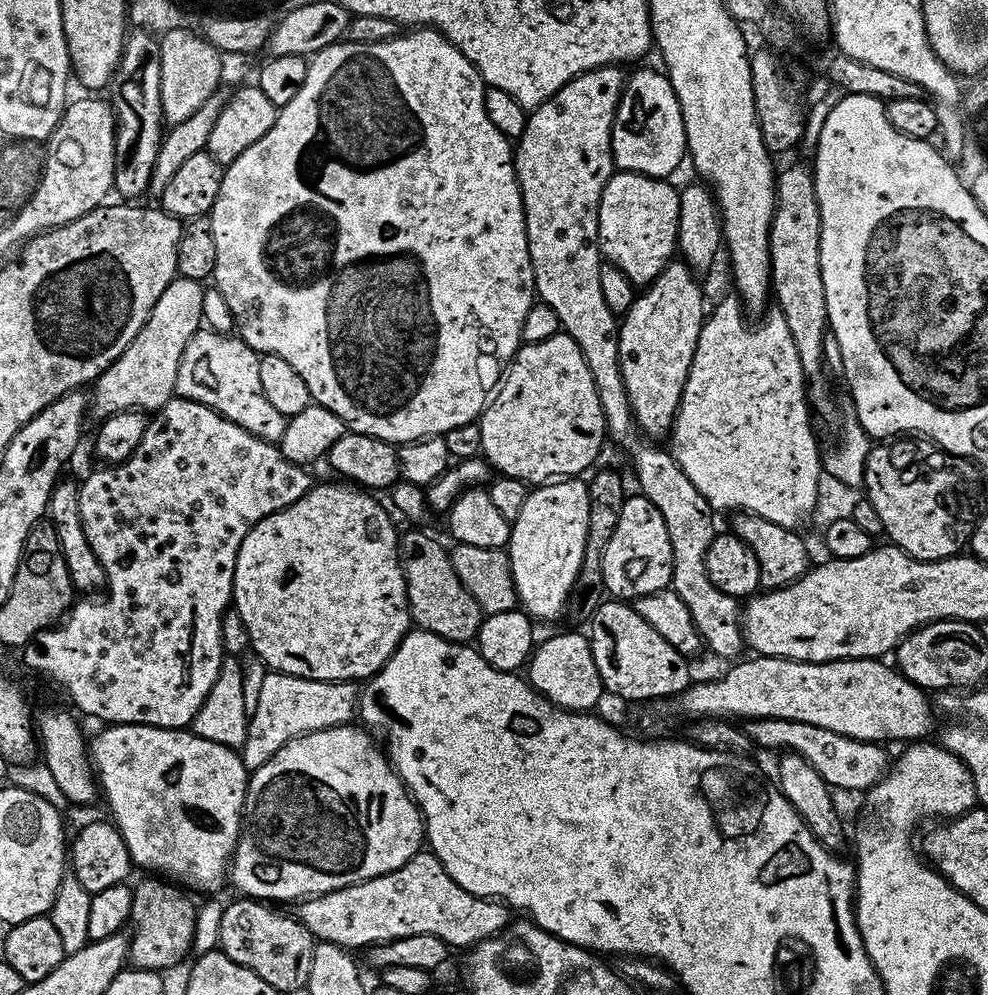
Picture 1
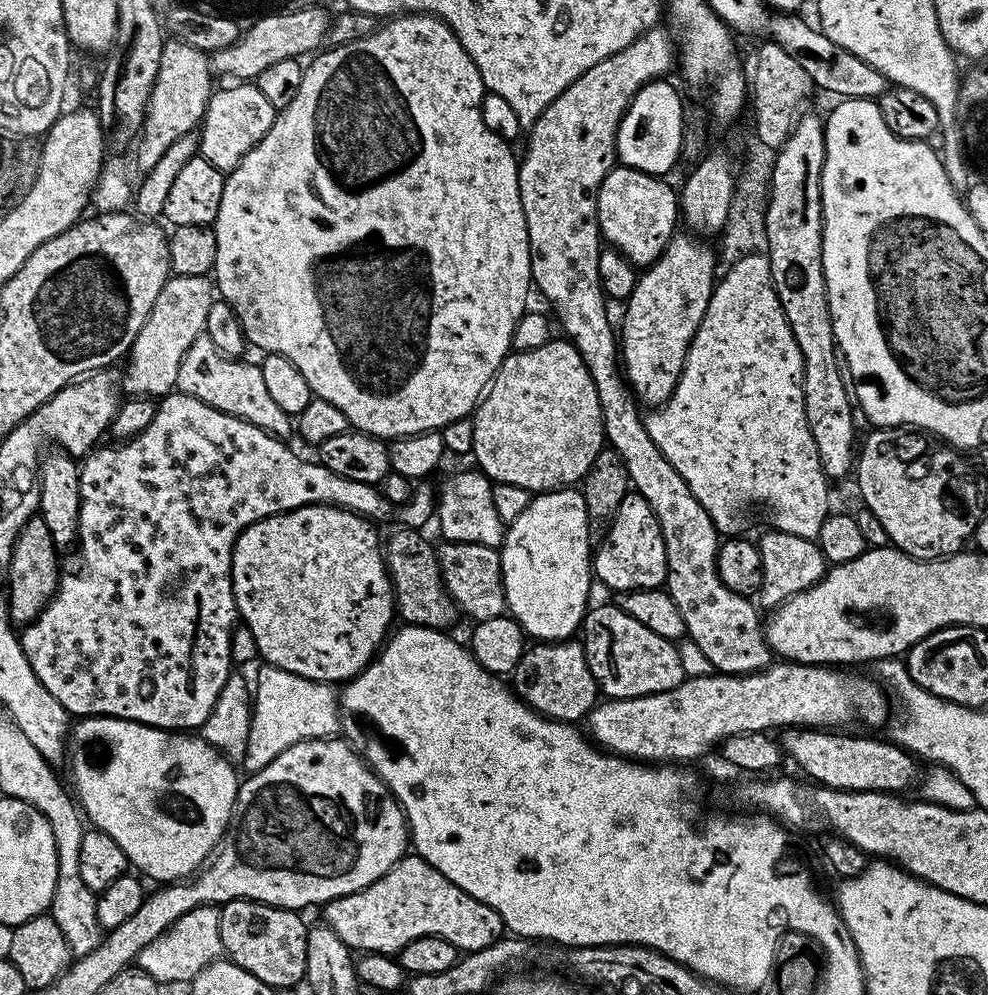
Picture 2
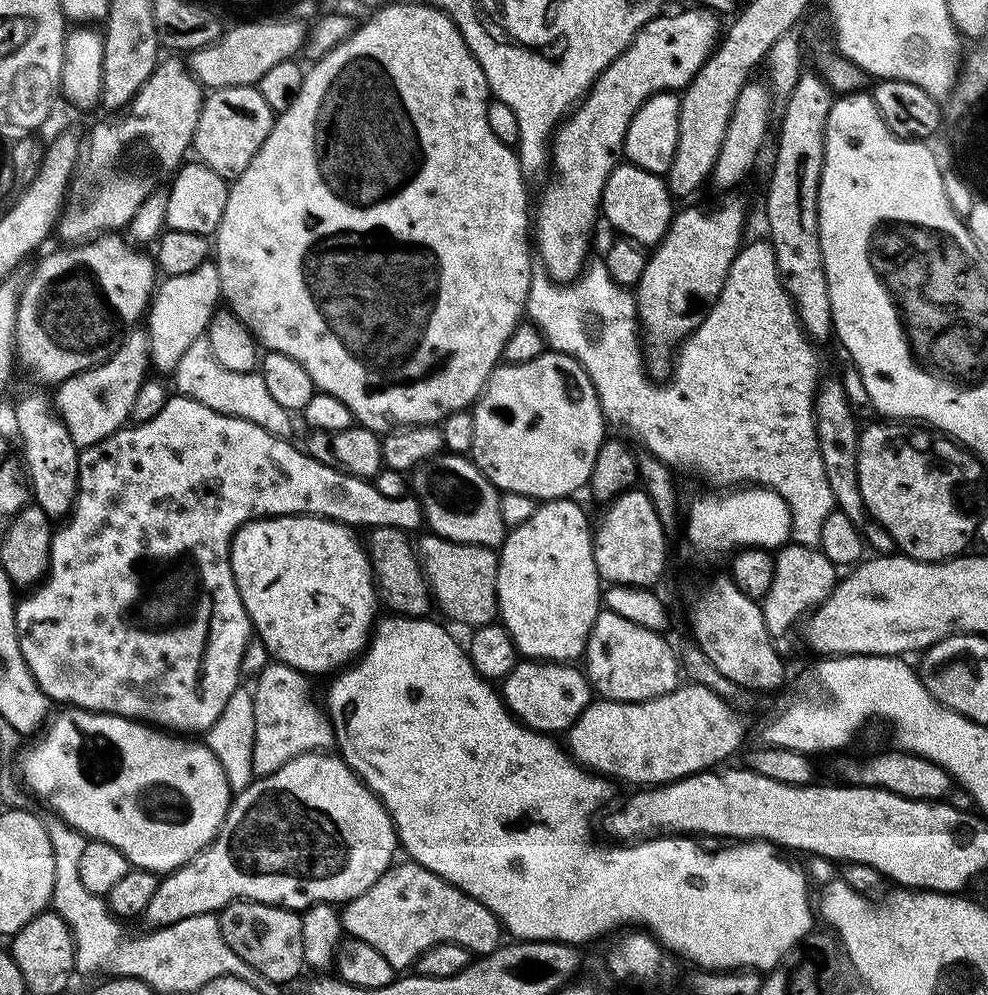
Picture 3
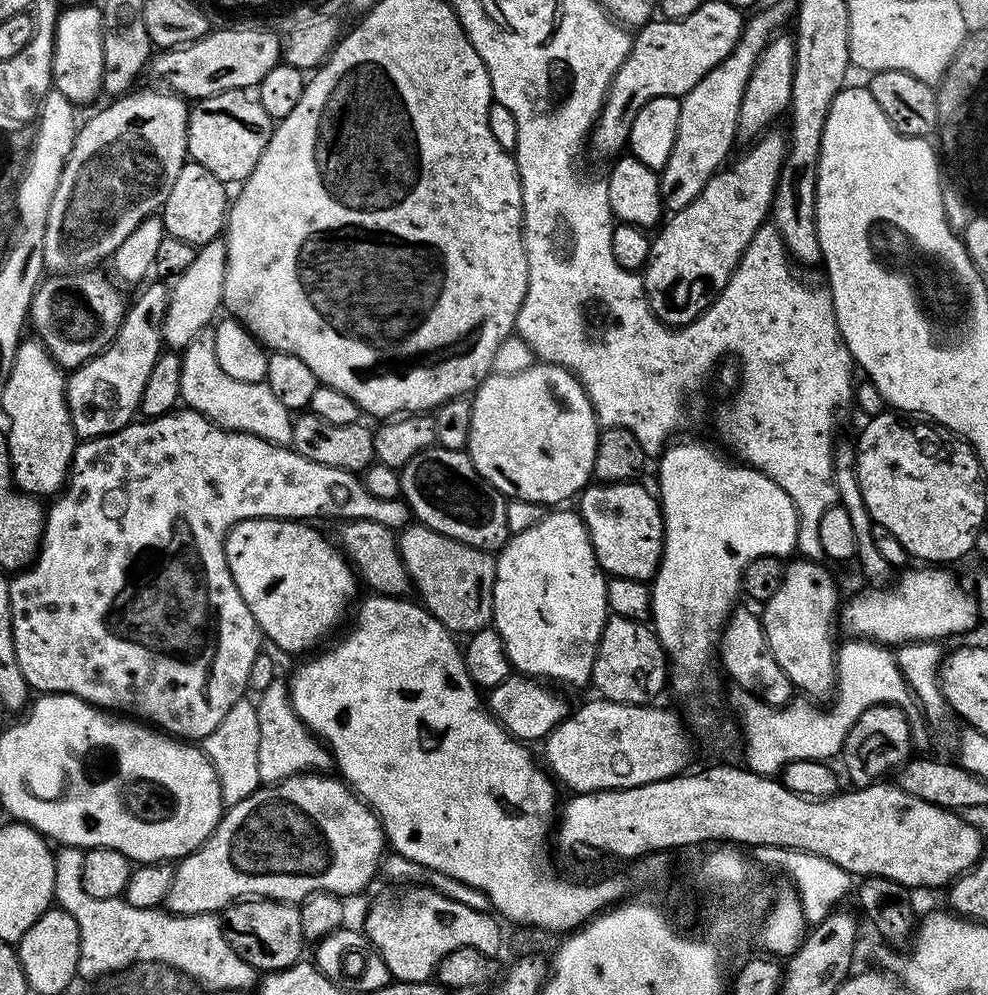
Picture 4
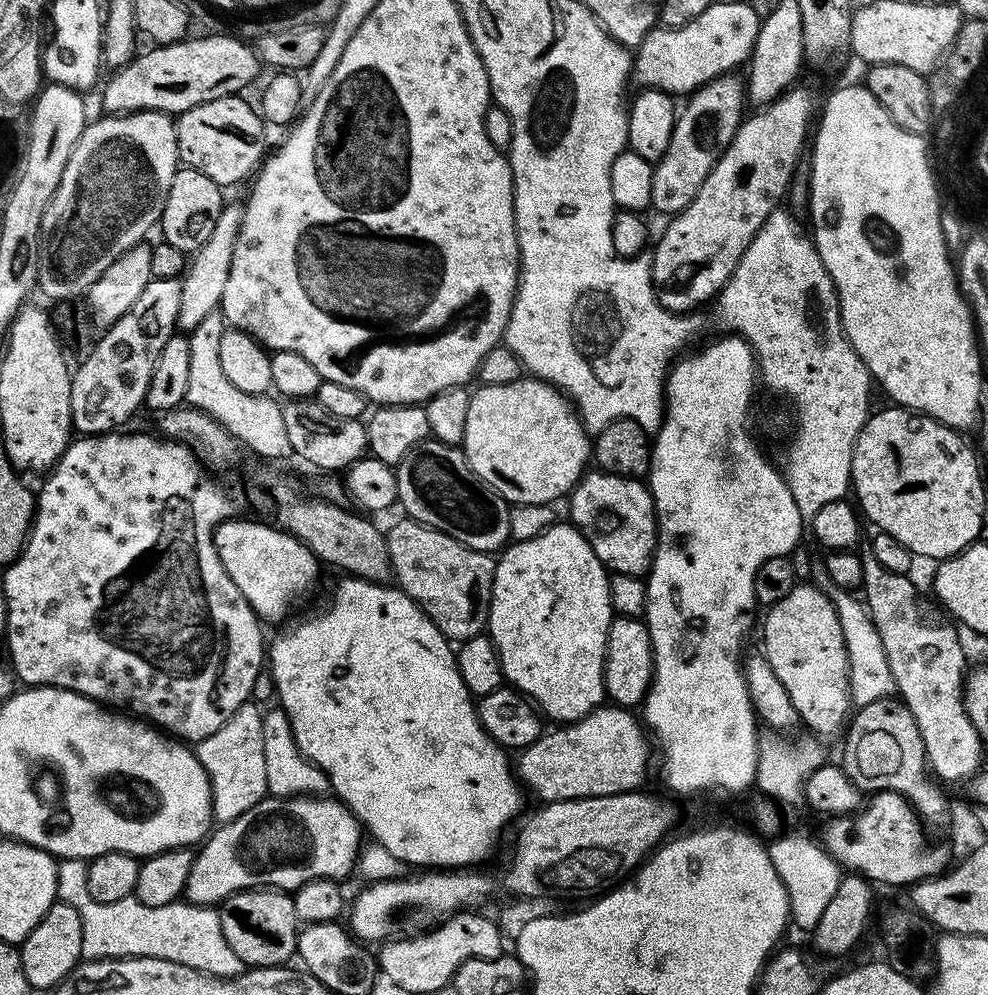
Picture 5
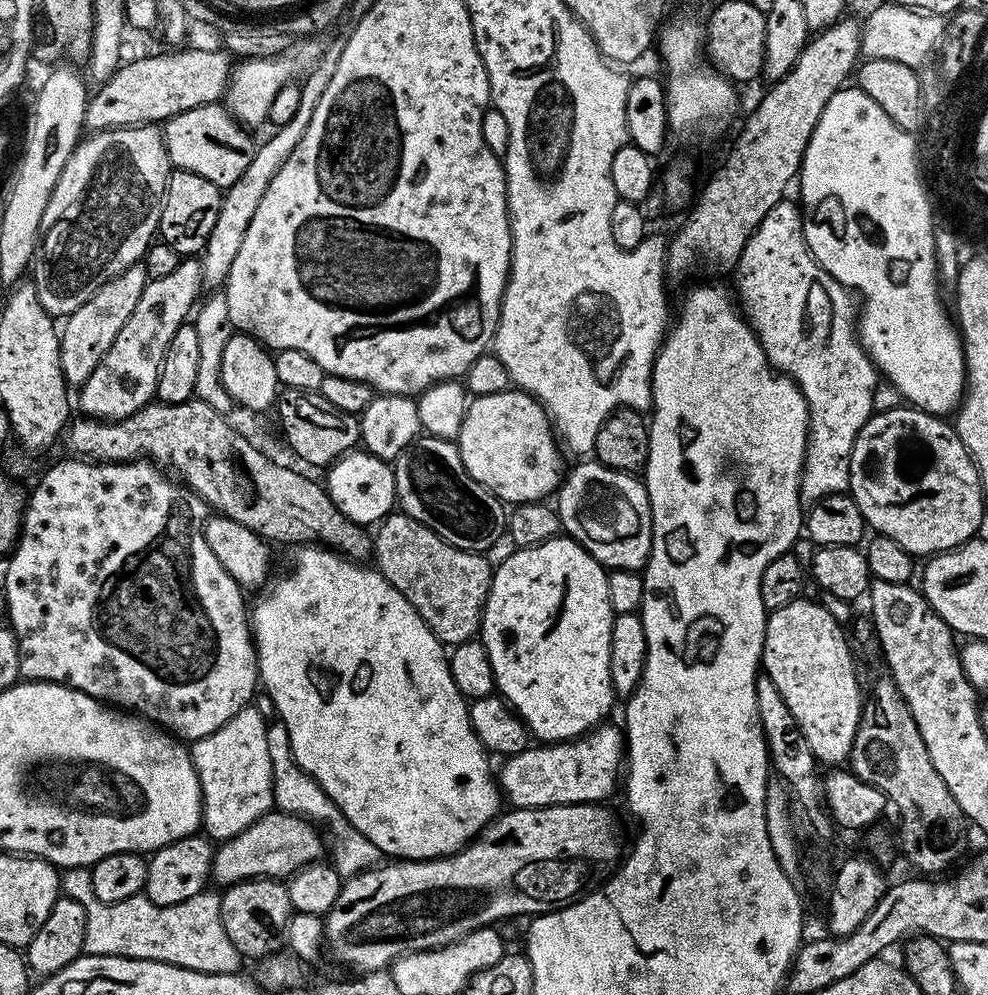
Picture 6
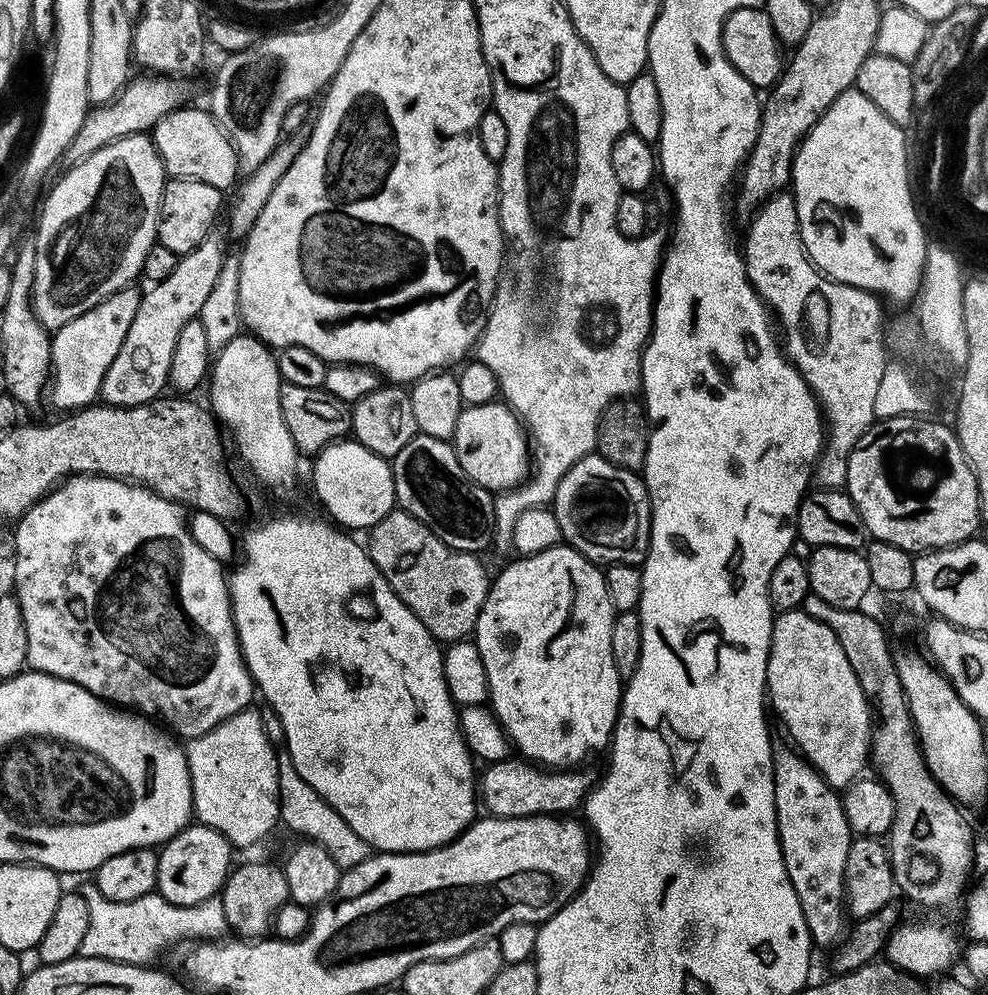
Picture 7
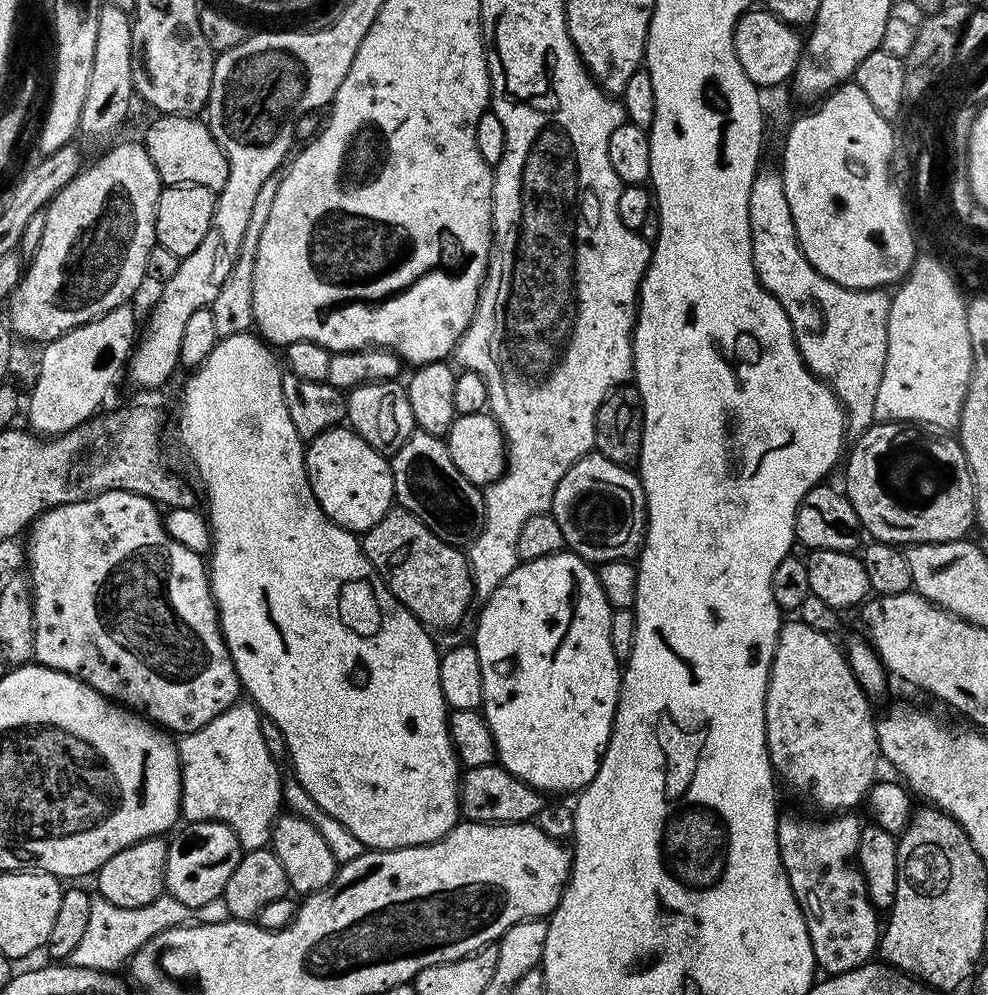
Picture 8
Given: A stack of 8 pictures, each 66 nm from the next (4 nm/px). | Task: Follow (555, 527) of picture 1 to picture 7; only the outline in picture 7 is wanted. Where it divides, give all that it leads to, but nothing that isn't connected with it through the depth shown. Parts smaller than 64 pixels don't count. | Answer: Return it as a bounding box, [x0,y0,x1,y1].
[474,543,622,770]

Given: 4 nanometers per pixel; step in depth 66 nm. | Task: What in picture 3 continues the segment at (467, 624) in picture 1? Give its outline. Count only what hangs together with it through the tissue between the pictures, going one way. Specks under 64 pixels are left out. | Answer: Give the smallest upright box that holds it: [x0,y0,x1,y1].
[366,528,430,617]

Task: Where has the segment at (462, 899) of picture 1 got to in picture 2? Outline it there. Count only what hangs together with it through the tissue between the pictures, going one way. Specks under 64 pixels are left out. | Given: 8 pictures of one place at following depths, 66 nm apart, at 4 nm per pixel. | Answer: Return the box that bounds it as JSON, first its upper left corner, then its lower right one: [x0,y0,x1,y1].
[322,854,506,954]

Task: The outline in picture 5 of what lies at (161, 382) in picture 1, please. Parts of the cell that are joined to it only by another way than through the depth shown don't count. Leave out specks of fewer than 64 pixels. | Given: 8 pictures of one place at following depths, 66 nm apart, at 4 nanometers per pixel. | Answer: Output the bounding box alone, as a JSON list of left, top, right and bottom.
[177,203,243,330]

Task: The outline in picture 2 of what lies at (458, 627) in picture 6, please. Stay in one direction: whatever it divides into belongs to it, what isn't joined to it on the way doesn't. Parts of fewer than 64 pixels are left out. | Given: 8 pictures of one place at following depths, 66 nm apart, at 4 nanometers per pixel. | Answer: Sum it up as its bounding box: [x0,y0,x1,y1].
[436,542,505,622]

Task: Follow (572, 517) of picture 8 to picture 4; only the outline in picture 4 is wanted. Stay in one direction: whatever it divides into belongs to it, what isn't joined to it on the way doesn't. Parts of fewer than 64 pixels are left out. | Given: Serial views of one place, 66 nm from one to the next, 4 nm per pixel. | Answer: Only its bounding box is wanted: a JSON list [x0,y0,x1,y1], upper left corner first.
[578,482,664,581]

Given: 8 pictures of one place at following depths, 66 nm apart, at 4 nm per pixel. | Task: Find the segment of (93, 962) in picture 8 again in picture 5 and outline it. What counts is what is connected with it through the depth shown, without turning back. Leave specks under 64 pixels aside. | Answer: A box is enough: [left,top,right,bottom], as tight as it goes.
[56,860,246,976]

